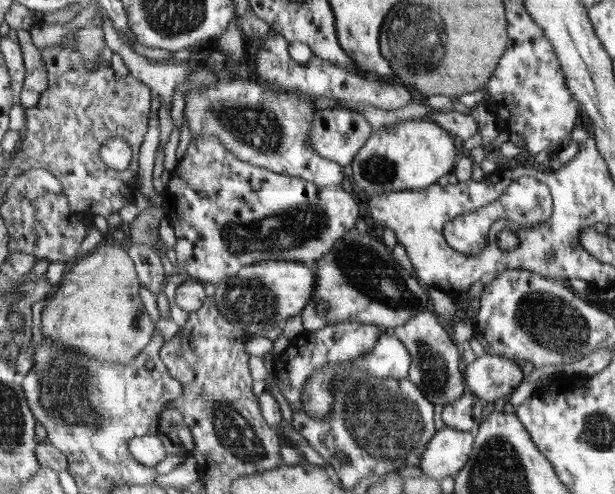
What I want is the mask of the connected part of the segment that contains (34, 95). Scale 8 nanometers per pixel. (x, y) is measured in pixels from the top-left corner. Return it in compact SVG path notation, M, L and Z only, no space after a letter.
M29 29L18 31L18 44L21 46L26 67L26 82L18 100L24 109L36 108L43 92L50 86L48 69L42 60L42 53L35 46L29 31Z

